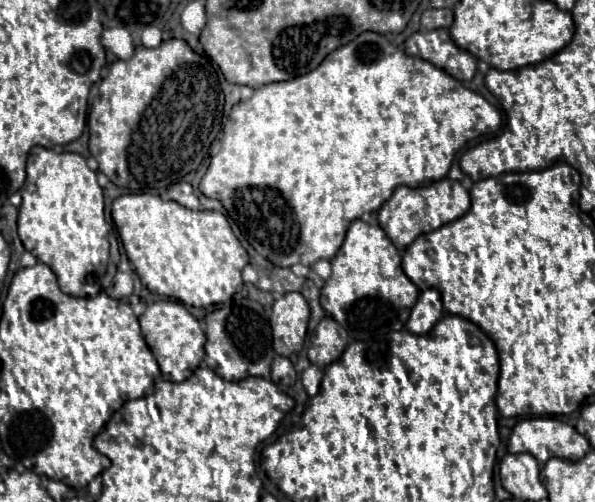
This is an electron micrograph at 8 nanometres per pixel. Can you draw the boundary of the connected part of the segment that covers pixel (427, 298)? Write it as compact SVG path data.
M429 288L419 294L419 300L411 310L407 330L413 334L425 334L441 320L441 316L443 316L441 294L433 288Z

